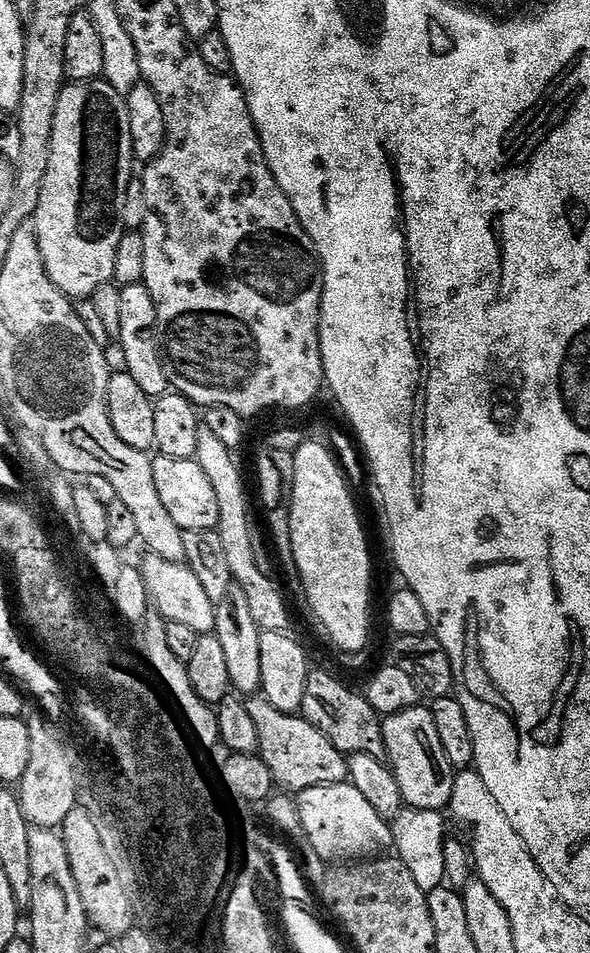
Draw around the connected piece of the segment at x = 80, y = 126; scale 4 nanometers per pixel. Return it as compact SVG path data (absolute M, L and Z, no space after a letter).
M101 78L65 83L54 110L54 134L50 142L50 162L42 182L42 198L34 217L38 246L54 286L73 298L90 298L114 277L114 254L124 236L124 207L132 184L132 139L128 101L114 86Z

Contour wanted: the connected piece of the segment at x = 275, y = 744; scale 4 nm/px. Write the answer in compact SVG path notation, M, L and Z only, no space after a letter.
M263 698L256 699L248 704L248 709L258 726L262 759L271 769L277 785L285 784L301 793L310 786L342 784L349 779L348 756L339 752L318 726L304 719L303 715L283 712Z

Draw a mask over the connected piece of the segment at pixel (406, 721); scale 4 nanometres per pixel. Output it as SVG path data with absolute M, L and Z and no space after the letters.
M431 707L407 708L383 721L386 760L396 775L404 803L409 808L444 810L452 803L457 769L446 758Z

